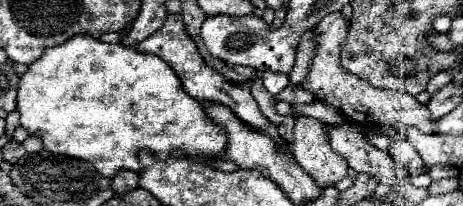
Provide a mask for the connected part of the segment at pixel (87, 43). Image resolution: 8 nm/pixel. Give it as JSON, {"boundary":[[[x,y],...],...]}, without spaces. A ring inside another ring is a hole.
{"boundary":[[[88,34],[74,36],[74,38],[66,40],[60,46],[44,48],[44,54],[34,64],[30,64],[28,70],[20,76],[20,82],[18,82],[18,108],[16,110],[20,112],[20,126],[26,128],[28,134],[42,138],[44,150],[50,150],[50,152],[56,152],[56,154],[68,154],[72,158],[80,158],[80,160],[92,162],[96,166],[96,170],[100,170],[100,174],[104,174],[106,178],[112,178],[120,168],[140,172],[140,162],[138,162],[138,152],[140,150],[152,152],[156,160],[166,160],[168,156],[184,156],[184,154],[188,154],[192,158],[212,158],[212,156],[222,156],[222,150],[226,146],[224,130],[220,126],[212,124],[210,118],[206,118],[200,102],[196,102],[182,88],[180,78],[176,78],[176,74],[172,74],[172,68],[162,58],[156,58],[152,54],[150,56],[148,54],[136,54],[136,50],[126,48],[124,44],[106,44],[106,42],[96,40],[96,38],[88,36]]]}

